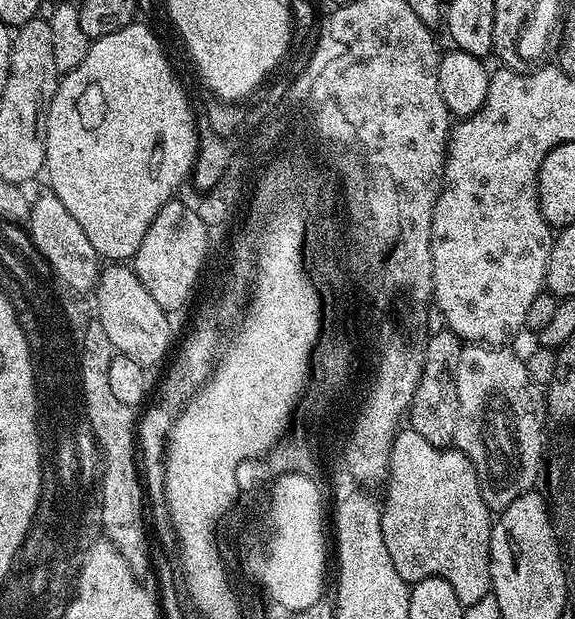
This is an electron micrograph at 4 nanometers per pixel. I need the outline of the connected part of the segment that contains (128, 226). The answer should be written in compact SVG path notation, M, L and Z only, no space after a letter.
M135 21L119 33L107 33L107 37L99 37L90 42L87 49L87 57L83 57L83 62L75 65L75 69L64 72L60 76L57 84L57 92L51 101L48 113L45 114L45 166L44 170L49 171L49 183L52 194L67 205L67 213L79 221L79 229L87 233L87 241L97 251L98 256L105 261L129 261L133 254L143 245L143 236L155 221L155 213L163 209L169 200L176 196L181 182L190 178L193 170L193 159L197 155L197 130L198 124L193 124L193 111L189 108L189 99L185 96L185 91L181 88L179 80L173 76L173 67L169 64L169 59L165 56L165 51L161 48L161 43L157 40L157 35L149 27L144 27L141 21Z

